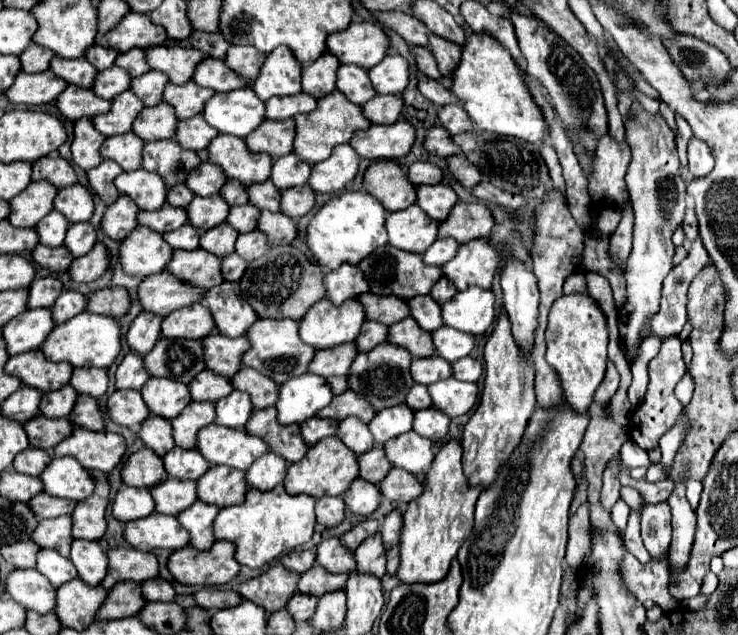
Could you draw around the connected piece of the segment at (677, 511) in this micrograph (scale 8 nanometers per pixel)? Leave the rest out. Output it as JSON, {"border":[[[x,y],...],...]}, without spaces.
{"border":[[[679,480],[675,482],[675,490],[669,496],[669,506],[673,512],[673,540],[669,546],[669,558],[671,558],[671,574],[679,572],[681,566],[685,566],[685,558],[689,558],[689,550],[693,546],[693,534],[695,534],[695,512],[691,504],[685,498],[685,486],[687,482]]]}

